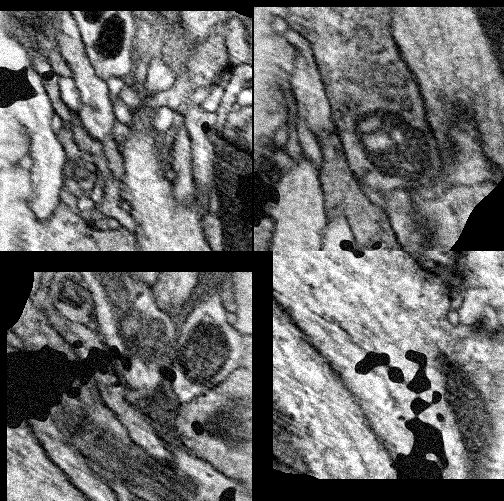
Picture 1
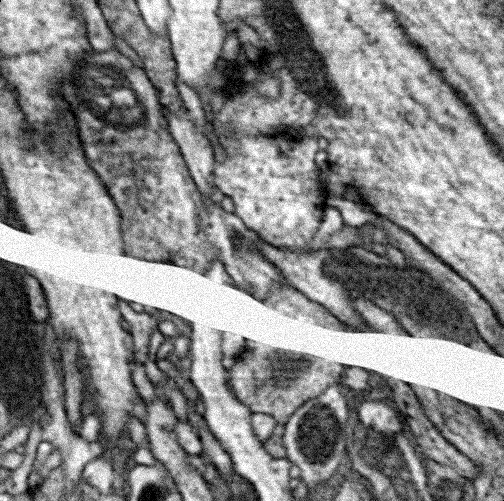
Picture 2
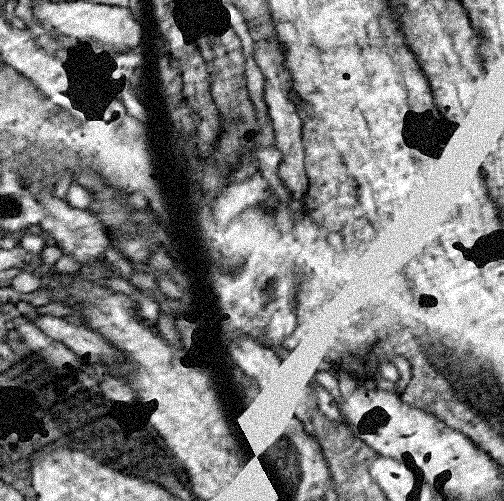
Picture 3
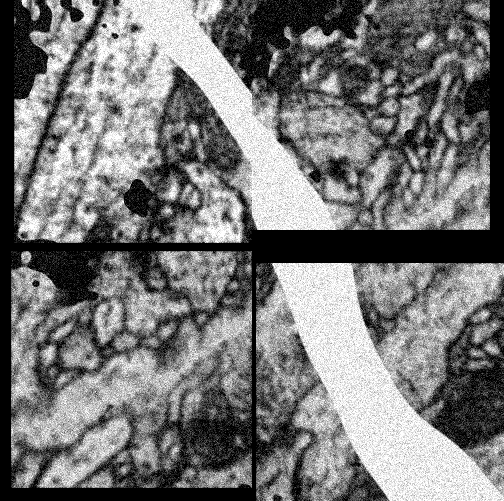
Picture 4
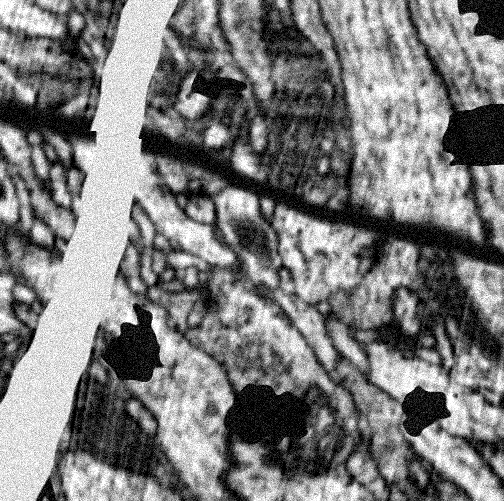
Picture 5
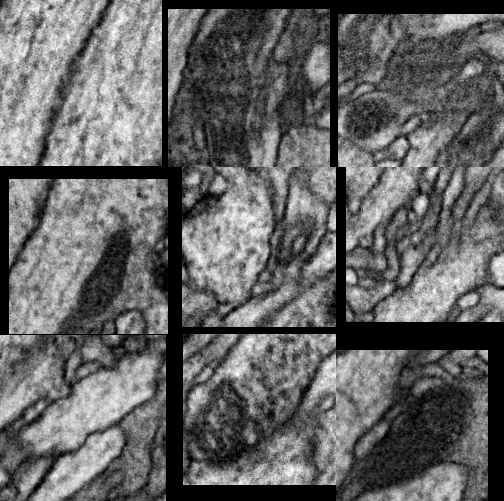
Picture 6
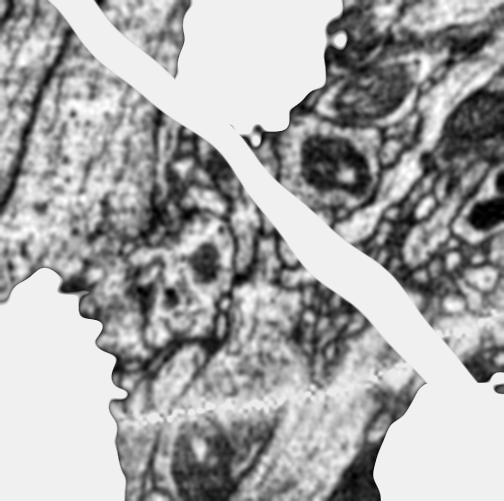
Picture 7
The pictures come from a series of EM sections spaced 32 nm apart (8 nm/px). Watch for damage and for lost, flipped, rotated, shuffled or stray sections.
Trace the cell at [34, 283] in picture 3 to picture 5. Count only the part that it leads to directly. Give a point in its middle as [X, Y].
[20, 293]

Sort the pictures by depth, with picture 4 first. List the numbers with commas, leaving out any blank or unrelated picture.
4, 6, 5, 2, 1, 7, 3

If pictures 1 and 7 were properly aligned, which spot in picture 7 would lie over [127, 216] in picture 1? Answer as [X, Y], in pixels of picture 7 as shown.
[323, 360]

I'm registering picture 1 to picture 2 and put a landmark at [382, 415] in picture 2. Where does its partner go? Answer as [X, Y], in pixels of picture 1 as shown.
[136, 371]

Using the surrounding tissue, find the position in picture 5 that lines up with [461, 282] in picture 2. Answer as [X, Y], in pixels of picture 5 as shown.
[337, 72]

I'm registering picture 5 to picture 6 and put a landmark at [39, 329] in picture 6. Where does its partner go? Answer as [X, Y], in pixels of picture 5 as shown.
[489, 307]

